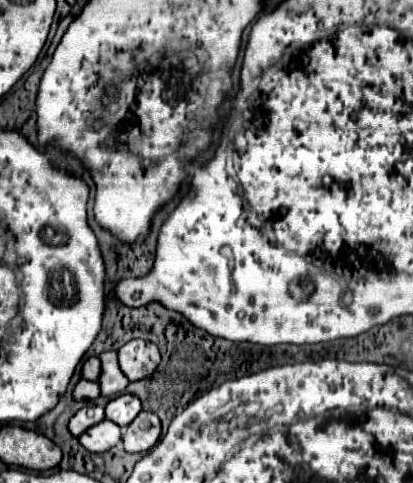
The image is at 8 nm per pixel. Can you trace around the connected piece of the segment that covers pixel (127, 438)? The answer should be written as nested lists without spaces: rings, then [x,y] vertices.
[[[142,411],[128,427],[124,427],[124,435],[122,435],[124,449],[128,453],[136,453],[136,451],[144,453],[156,445],[160,433],[162,433],[162,425],[158,415],[150,411]]]

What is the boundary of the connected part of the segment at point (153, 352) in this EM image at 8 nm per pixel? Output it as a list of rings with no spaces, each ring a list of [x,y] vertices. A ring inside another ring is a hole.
[[[132,339],[118,351],[118,361],[130,381],[140,381],[156,371],[160,363],[160,351],[150,341]]]

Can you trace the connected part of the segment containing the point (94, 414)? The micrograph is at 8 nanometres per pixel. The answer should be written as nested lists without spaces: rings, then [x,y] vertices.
[[[88,405],[88,407],[82,407],[72,419],[70,419],[70,433],[74,437],[80,437],[86,429],[90,429],[92,425],[100,423],[104,419],[104,407],[98,407],[98,405]]]

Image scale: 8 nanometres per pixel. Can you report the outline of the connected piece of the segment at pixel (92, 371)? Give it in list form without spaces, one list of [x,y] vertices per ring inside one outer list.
[[[90,357],[90,359],[84,363],[84,367],[82,367],[82,377],[88,379],[88,381],[98,381],[100,369],[102,369],[100,365],[102,365],[102,363],[100,363],[98,357]]]

